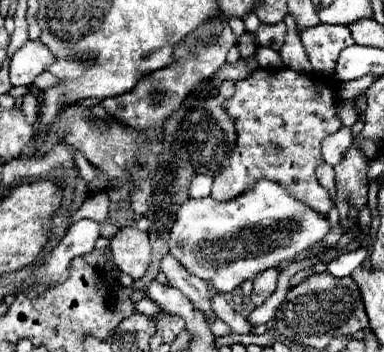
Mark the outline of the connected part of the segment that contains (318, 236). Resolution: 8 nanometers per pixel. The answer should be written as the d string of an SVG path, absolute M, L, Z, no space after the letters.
M260 180L242 196L224 204L210 196L186 200L176 214L168 244L170 254L190 274L210 280L220 292L232 292L266 268L278 268L302 258L314 244L324 240L328 230L326 216L292 198L280 184Z

